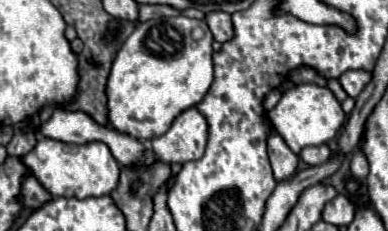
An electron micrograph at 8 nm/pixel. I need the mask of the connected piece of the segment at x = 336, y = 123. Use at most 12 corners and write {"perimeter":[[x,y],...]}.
{"perimeter":[[298,84],[266,116],[296,154],[346,120],[328,86]]}

